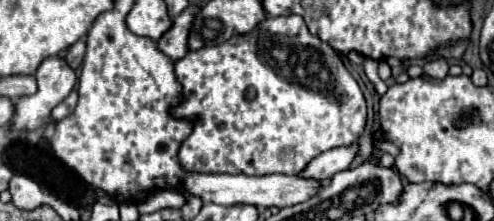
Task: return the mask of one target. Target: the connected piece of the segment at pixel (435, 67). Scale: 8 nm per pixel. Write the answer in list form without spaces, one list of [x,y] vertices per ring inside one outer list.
[[[435,58],[435,60],[427,62],[427,64],[423,66],[423,70],[425,70],[427,76],[431,76],[431,78],[435,78],[435,80],[443,80],[443,78],[449,74],[449,64],[447,64],[443,58]]]

